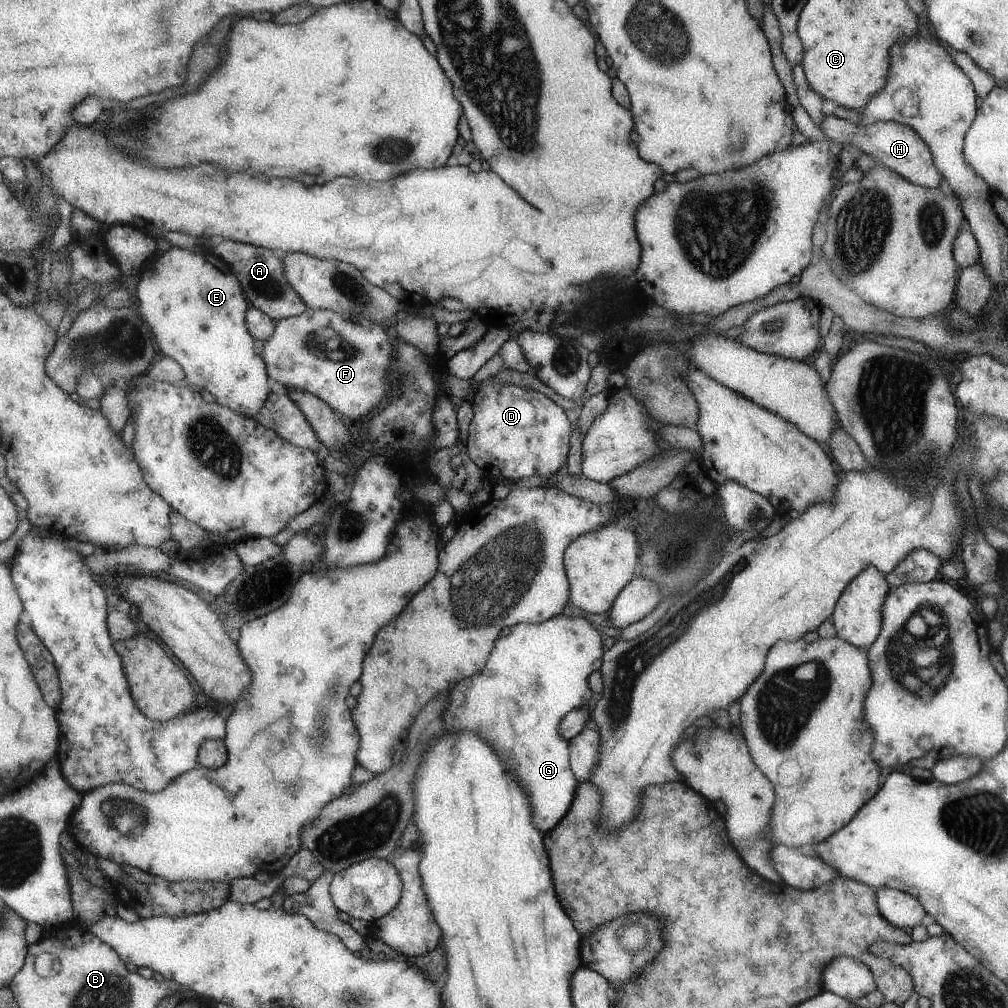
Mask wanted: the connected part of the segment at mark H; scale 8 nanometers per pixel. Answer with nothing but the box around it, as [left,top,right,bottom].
[818,115,941,188]

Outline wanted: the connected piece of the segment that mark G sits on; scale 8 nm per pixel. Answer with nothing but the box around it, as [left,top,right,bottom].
[443,616,604,833]

